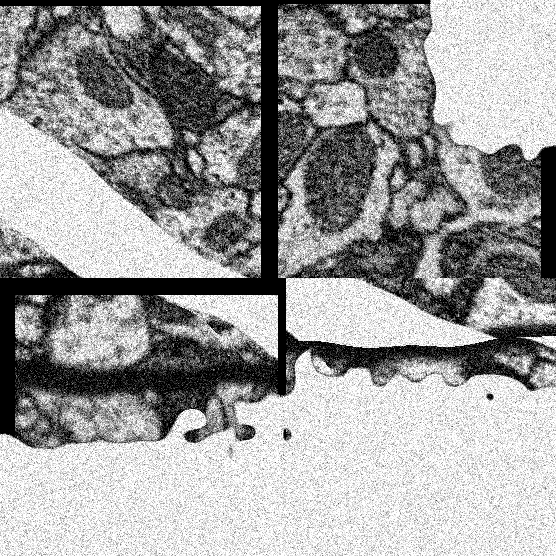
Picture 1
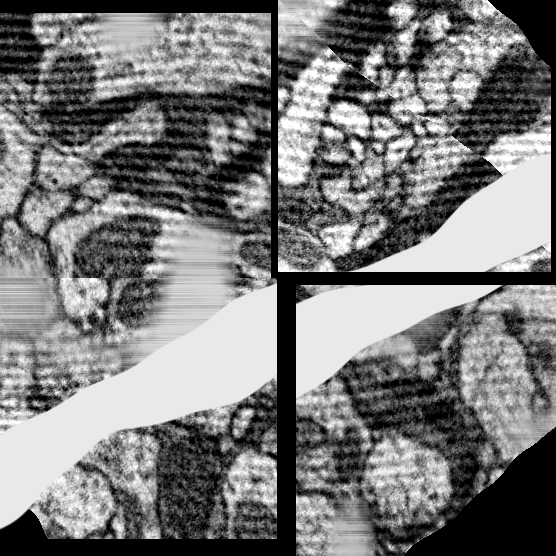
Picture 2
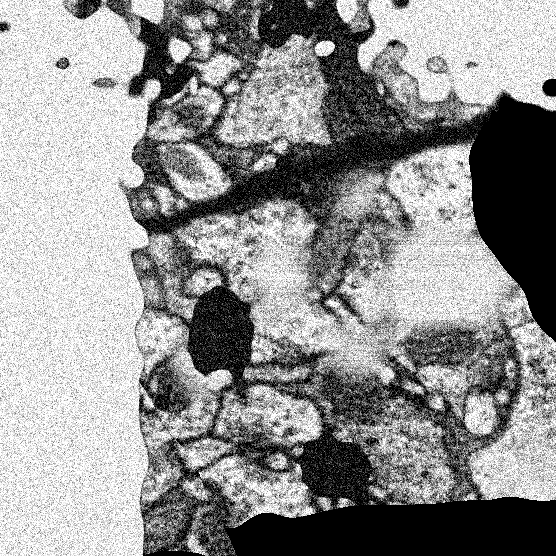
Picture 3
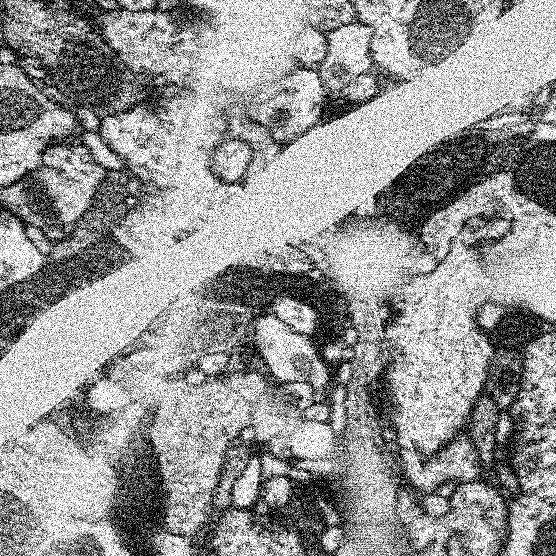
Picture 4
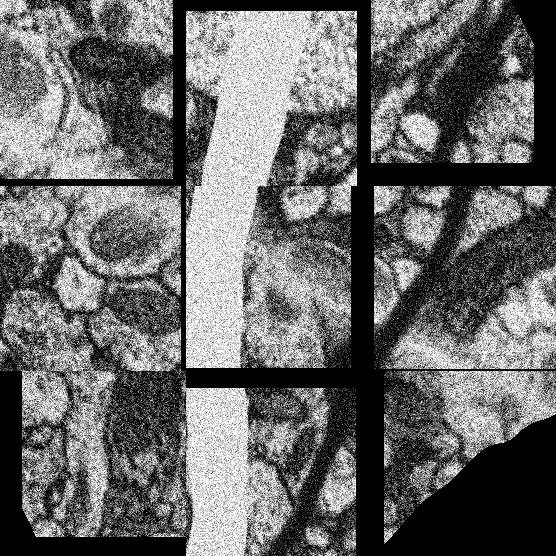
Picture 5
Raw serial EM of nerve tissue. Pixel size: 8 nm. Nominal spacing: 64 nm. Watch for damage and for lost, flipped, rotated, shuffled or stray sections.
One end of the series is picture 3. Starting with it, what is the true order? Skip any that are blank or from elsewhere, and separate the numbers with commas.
3, 4, 5, 2, 1

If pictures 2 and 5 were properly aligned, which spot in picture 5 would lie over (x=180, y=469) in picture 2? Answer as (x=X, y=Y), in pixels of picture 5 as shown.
(x=138, y=389)

